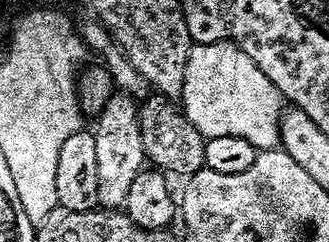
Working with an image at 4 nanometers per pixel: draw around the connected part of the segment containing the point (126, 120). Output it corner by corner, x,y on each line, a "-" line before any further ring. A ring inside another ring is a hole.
121,91
114,92
101,109
95,128
95,159
99,162
97,205
105,211
117,211
124,206
131,183
146,168
143,139
139,135
138,102

